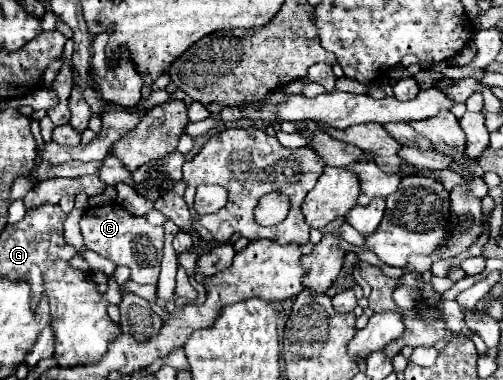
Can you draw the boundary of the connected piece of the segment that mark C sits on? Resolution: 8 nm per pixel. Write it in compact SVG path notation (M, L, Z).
M106 204L88 208L80 220L80 230L86 246L92 252L112 260L116 266L130 268L130 280L138 284L156 284L162 262L164 246L164 228L152 226L144 216L134 216L124 210L120 204Z

